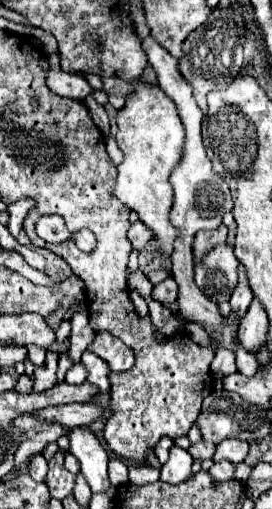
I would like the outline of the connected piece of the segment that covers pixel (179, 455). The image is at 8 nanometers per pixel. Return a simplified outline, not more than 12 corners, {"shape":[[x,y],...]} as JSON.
{"shape":[[174,444],[160,480],[184,482],[192,474],[190,452]]}

